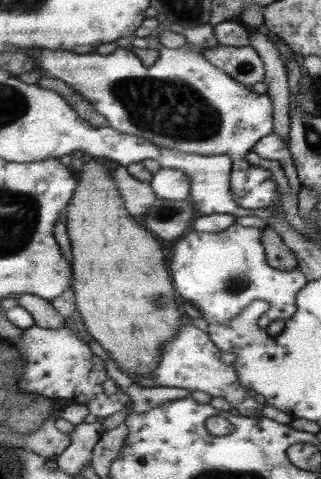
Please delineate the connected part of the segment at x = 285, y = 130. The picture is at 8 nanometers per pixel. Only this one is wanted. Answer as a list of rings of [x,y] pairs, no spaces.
[[[249,28],[251,43],[259,52],[260,58],[265,63],[267,77],[263,81],[267,85],[268,95],[272,98],[275,107],[275,132],[290,143],[290,87],[288,87],[288,72],[285,61],[280,57],[276,45],[268,39],[266,33],[259,29]]]

